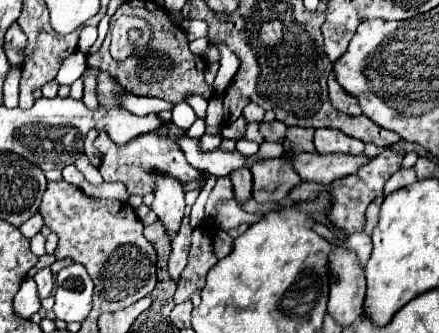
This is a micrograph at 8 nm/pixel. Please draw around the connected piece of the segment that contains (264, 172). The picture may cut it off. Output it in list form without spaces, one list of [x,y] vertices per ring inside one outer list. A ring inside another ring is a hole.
[[[266,158],[250,168],[254,176],[254,200],[256,202],[282,202],[290,196],[292,188],[302,184],[302,178],[294,170],[288,158]]]

